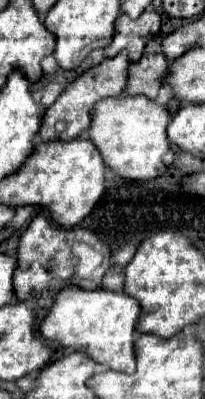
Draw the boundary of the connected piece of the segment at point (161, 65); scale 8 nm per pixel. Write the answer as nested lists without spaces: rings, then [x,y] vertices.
[[[154,35],[142,53],[142,59],[130,65],[126,93],[148,95],[150,99],[156,99],[158,89],[162,87],[168,71],[170,65],[162,53],[162,35]]]

